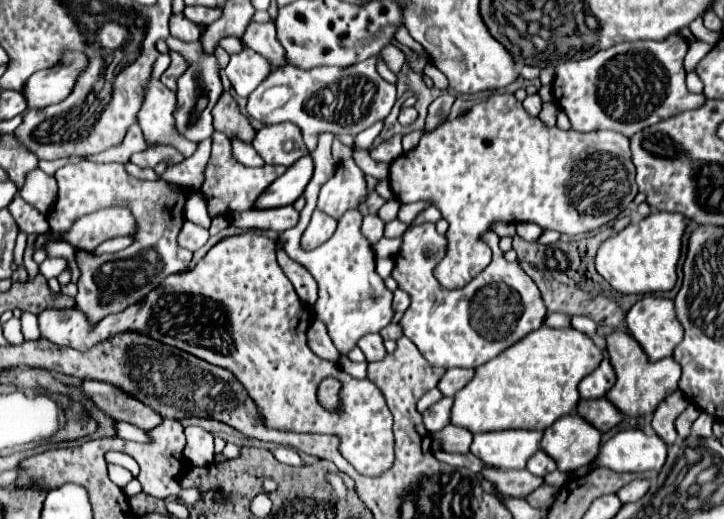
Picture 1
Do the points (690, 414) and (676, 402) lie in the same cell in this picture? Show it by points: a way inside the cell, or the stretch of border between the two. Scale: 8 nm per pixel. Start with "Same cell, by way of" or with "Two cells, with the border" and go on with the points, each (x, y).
Two cells, with the border (680, 440), (678, 433), (676, 432), (675, 423), (678, 419), (678, 416), (680, 416), (680, 414), (684, 412), (684, 410), (686, 410), (689, 403)

